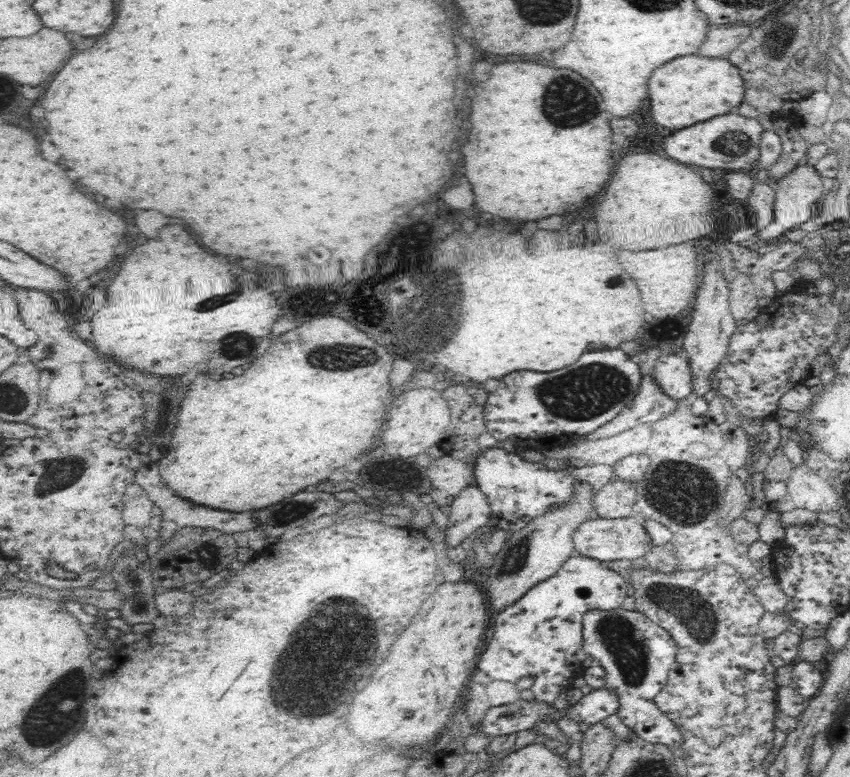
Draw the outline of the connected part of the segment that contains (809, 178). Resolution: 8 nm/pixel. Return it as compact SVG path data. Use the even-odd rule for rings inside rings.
M807 160L792 170L782 172L772 184L775 189L773 219L766 228L762 227L758 232L760 242L770 242L772 238L778 238L778 236L791 239L796 227L810 220L818 200L824 195L829 183L816 172L813 161Z

